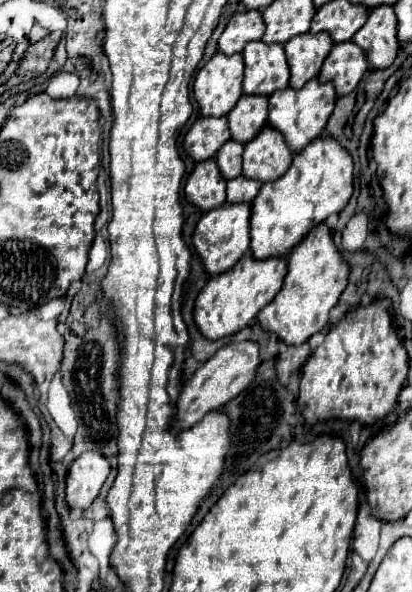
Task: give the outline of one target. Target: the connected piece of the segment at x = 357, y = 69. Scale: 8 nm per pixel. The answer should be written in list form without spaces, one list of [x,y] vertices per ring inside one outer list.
[[[345,41],[345,45],[333,45],[321,67],[319,79],[331,81],[335,85],[337,95],[343,97],[357,87],[357,83],[367,71],[369,63],[363,49],[353,41]]]

